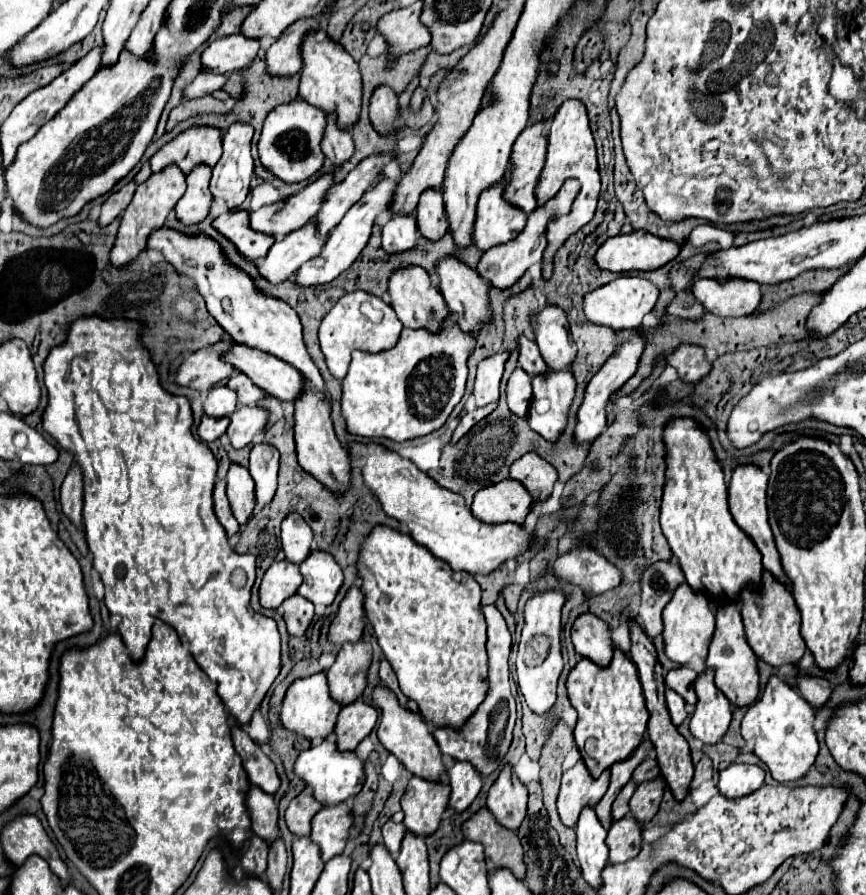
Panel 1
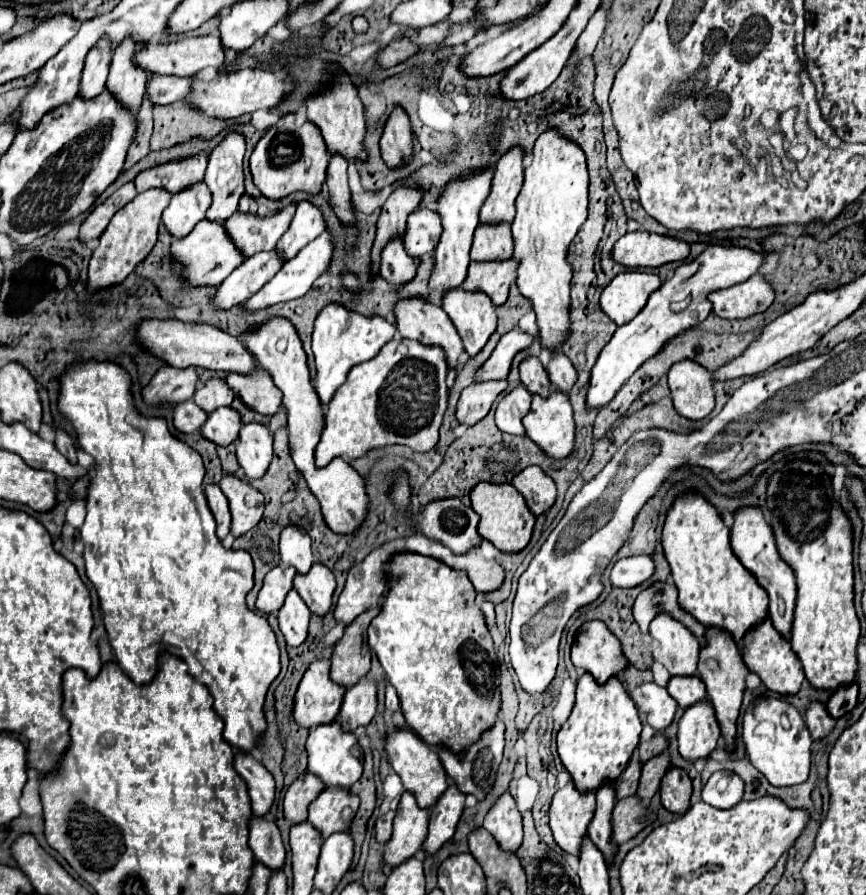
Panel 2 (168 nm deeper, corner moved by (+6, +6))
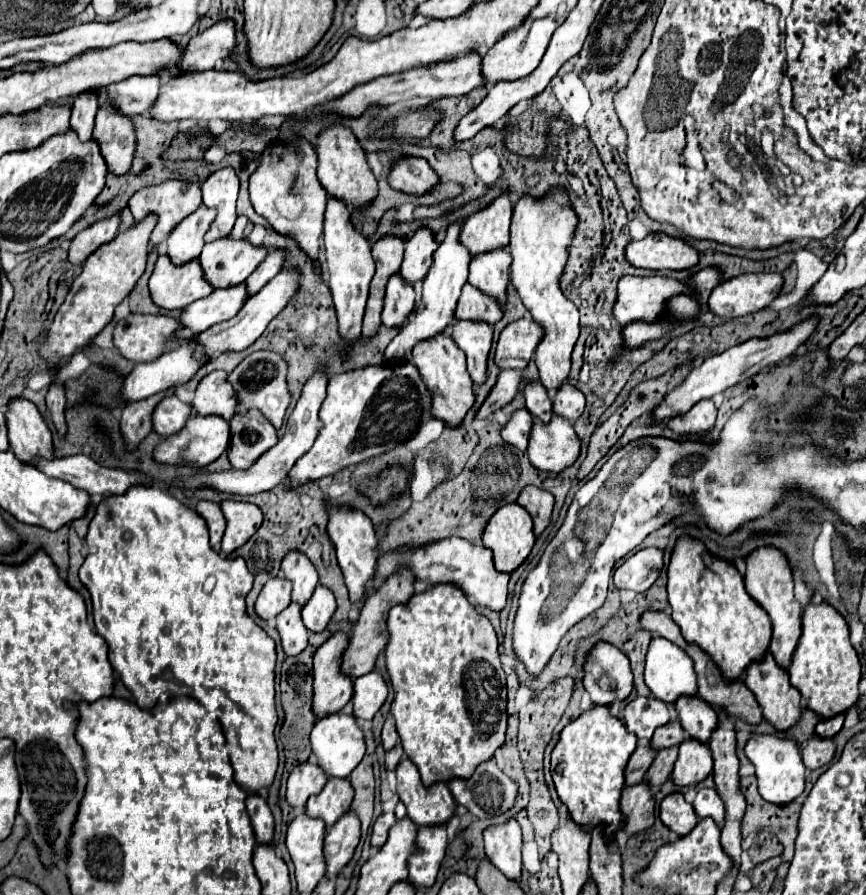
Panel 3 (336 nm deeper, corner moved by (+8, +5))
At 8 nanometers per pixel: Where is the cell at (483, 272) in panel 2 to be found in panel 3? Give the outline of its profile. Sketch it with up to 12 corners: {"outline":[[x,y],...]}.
{"outline":[[464,285],[454,319],[494,325],[502,319],[496,299]]}

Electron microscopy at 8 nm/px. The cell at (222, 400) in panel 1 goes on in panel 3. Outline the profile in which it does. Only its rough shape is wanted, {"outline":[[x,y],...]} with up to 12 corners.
{"outline":[[212,371],[198,383],[192,407],[200,415],[236,413],[228,373]]}

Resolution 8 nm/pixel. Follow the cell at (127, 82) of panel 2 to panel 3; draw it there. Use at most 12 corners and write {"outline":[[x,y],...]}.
{"outline":[[98,109],[94,141],[108,173],[124,175],[134,159],[134,125]]}

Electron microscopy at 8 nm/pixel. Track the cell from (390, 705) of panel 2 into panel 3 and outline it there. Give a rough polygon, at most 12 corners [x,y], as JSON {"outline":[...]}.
{"outline":[[388,717],[382,729],[386,753],[398,745],[394,719]]}

